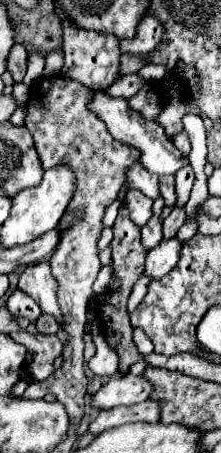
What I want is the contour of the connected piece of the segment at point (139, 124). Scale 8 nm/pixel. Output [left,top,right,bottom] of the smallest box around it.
[88,89,188,175]

